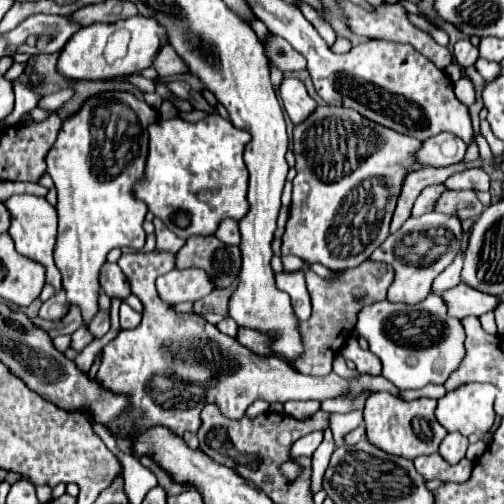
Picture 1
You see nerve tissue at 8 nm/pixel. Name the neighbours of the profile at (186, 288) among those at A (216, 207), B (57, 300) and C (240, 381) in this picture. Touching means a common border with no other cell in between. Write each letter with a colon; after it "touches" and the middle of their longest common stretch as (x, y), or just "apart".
A: apart
B: apart
C: touches (156, 288)

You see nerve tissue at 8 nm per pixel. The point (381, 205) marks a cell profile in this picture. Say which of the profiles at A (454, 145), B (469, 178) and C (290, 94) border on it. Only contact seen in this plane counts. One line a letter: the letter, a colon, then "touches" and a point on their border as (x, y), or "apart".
A: touches (416, 151)
B: apart
C: touches (307, 117)

